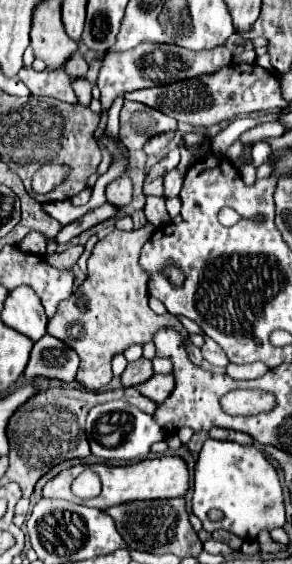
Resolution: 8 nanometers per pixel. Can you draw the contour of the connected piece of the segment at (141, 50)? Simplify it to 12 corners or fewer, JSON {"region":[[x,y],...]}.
{"region":[[140,43],[108,51],[98,77],[104,109],[128,91],[230,65],[226,47],[190,51]]}

